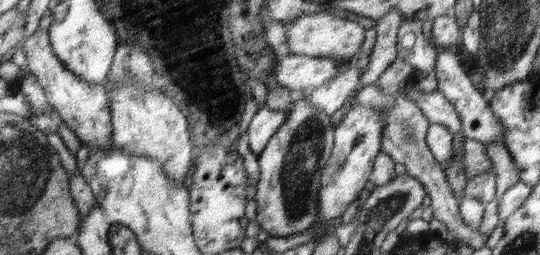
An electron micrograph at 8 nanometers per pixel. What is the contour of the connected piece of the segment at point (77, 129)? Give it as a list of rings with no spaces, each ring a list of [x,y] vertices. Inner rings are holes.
[[[37,29],[31,36],[23,39],[20,45],[25,52],[25,65],[41,84],[47,103],[61,115],[63,123],[73,131],[80,144],[85,143],[98,150],[111,151],[109,146],[114,145],[107,88],[101,84],[90,84],[89,81],[81,79],[77,73],[65,67],[60,57],[53,51],[47,29]]]

